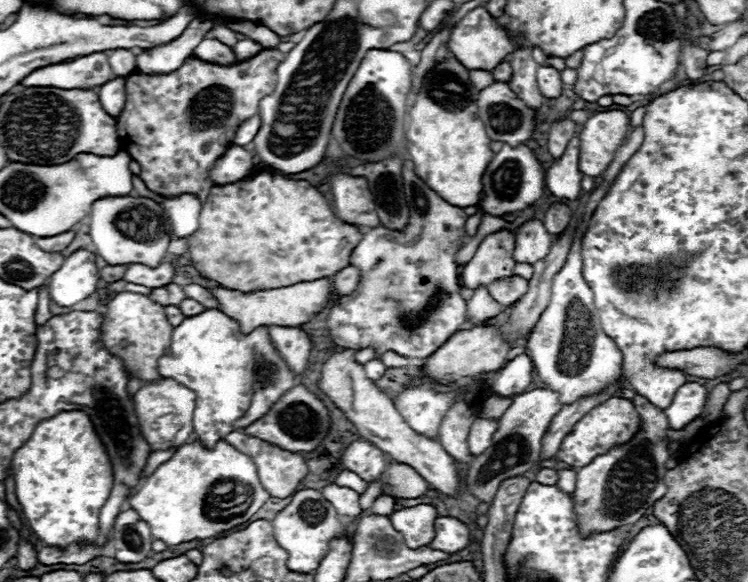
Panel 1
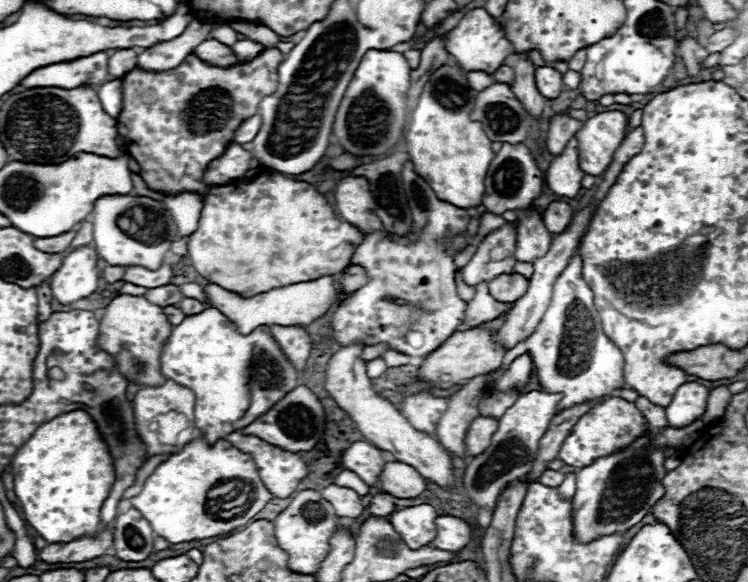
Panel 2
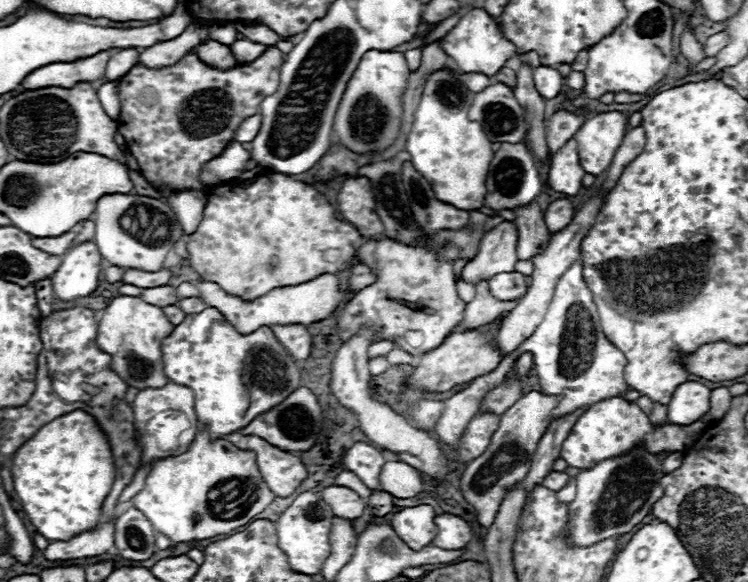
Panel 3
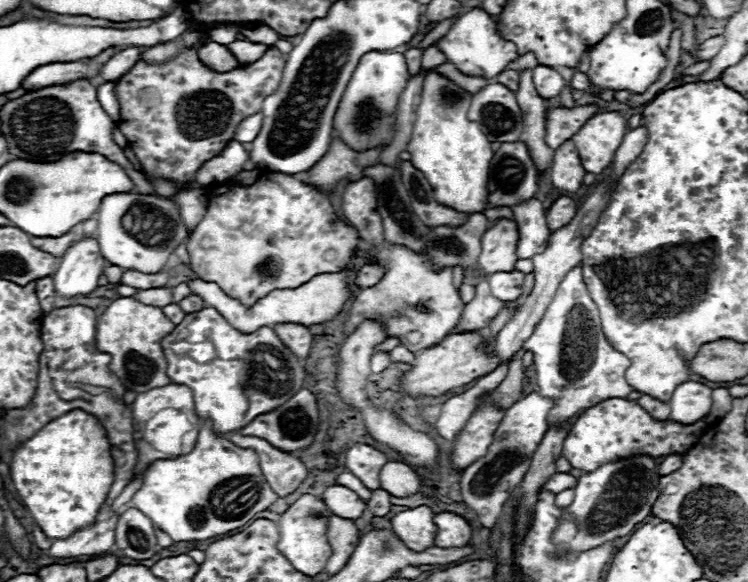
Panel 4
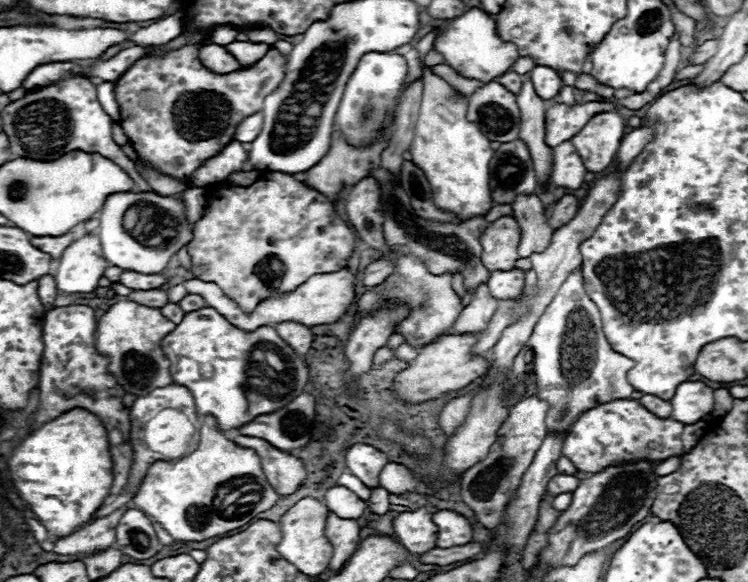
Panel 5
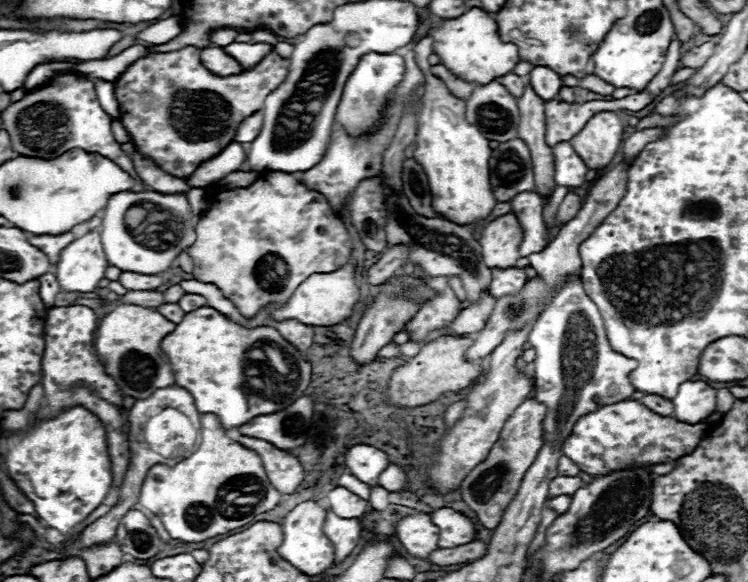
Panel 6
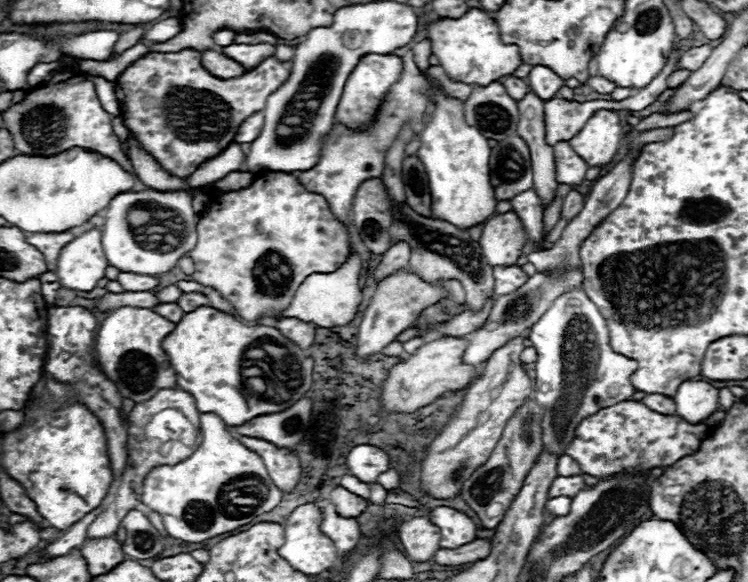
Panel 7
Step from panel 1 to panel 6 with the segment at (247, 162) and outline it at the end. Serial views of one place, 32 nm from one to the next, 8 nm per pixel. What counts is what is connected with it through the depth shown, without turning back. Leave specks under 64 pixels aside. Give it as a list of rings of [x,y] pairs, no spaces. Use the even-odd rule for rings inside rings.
[[[232,142],[232,146],[226,146],[220,154],[216,154],[216,158],[204,162],[204,166],[200,166],[200,170],[196,170],[196,174],[192,174],[186,182],[192,188],[206,188],[226,178],[230,172],[238,172],[244,160],[246,152],[242,150],[240,142]]]

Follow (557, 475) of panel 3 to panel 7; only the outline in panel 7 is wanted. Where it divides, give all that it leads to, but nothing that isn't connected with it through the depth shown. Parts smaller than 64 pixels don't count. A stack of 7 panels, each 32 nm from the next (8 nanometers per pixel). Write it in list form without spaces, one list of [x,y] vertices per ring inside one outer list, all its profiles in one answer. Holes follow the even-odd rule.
[[[556,476],[550,484],[550,498],[556,496],[570,496],[574,498],[578,494],[578,490],[584,488],[584,478],[582,476]]]

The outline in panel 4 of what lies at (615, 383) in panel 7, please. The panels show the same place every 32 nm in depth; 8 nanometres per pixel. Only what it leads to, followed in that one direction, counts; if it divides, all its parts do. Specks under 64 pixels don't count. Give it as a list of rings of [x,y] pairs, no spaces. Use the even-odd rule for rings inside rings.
[[[580,264],[564,276],[544,318],[536,326],[534,334],[524,342],[522,350],[530,350],[534,354],[534,370],[540,394],[554,398],[554,408],[548,414],[550,426],[568,420],[572,414],[578,414],[596,402],[604,402],[608,398],[626,398],[632,392],[632,386],[628,386],[624,378],[624,370],[630,366],[630,362],[606,340],[600,326],[598,308],[582,280]]]

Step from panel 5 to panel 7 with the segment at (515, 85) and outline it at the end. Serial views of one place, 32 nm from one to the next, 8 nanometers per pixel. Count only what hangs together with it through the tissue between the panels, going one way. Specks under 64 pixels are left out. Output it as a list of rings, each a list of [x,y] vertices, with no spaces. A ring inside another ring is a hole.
[[[504,76],[498,82],[504,82],[504,88],[508,90],[508,94],[512,94],[512,98],[520,100],[526,92],[528,92],[528,84],[524,82],[524,78],[516,78],[516,76]]]

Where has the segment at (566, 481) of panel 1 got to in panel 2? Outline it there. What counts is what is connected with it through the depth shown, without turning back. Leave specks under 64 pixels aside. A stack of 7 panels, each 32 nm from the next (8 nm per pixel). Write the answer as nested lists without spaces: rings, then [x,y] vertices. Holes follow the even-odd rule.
[[[572,472],[564,474],[564,482],[558,486],[558,490],[560,490],[560,494],[562,494],[562,496],[572,498],[572,496],[574,496],[574,492],[576,492],[576,476],[574,476]]]

